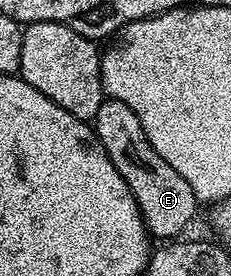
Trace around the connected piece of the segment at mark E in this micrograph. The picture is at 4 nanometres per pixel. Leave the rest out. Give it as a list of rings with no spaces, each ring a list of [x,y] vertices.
[[[107,98],[101,110],[97,110],[93,127],[109,162],[117,166],[117,174],[121,174],[129,190],[133,190],[133,198],[137,198],[137,206],[148,233],[155,238],[160,236],[163,242],[182,237],[197,209],[193,189],[185,178],[181,178],[181,174],[177,174],[177,170],[173,170],[173,166],[169,166],[169,162],[165,162],[165,158],[161,158],[161,154],[157,154],[157,150],[153,150],[153,142],[149,142],[141,126],[141,118],[137,118],[137,114],[133,114],[125,102]]]

